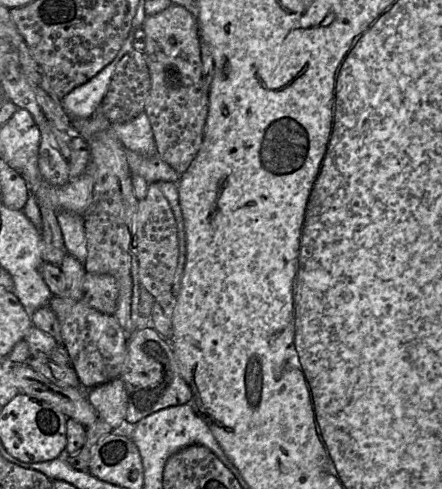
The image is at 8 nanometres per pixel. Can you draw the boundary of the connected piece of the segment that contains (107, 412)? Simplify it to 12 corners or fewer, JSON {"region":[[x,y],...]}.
{"region":[[120,377],[87,390],[112,430],[126,420],[128,394]]}

